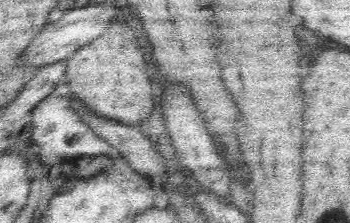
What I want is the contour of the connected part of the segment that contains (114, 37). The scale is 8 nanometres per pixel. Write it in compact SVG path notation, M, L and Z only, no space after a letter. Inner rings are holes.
M113 21L99 37L83 44L75 55L68 58L64 82L68 84L75 99L83 101L89 109L95 109L98 117L137 125L153 113L153 101L157 105L157 90L147 75L147 61L137 45L131 27L121 21ZM155 95L155 99L153 99Z

